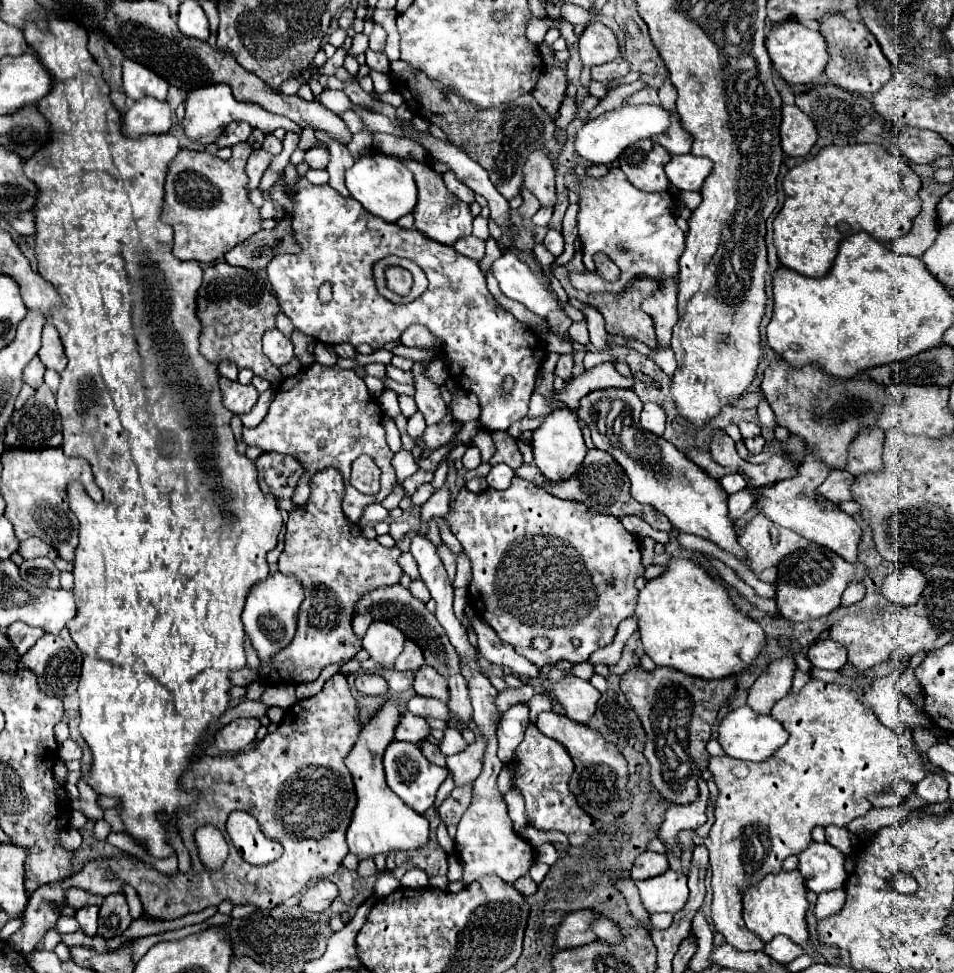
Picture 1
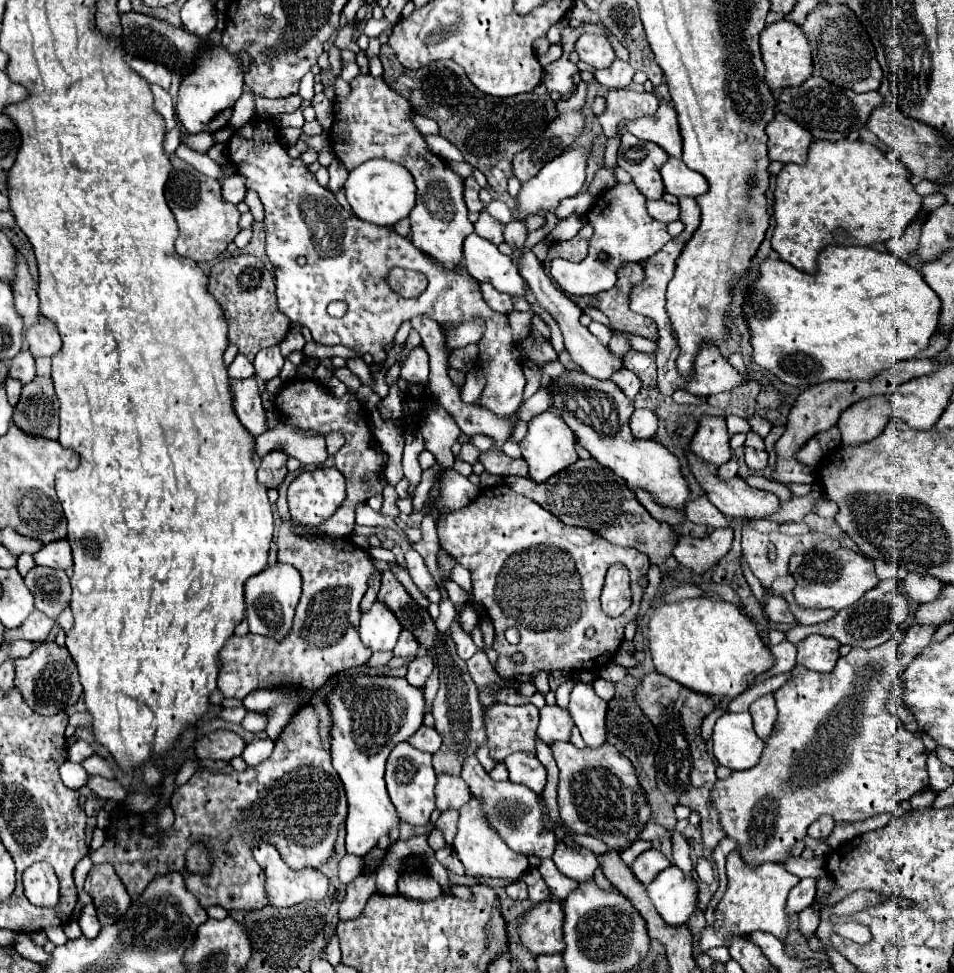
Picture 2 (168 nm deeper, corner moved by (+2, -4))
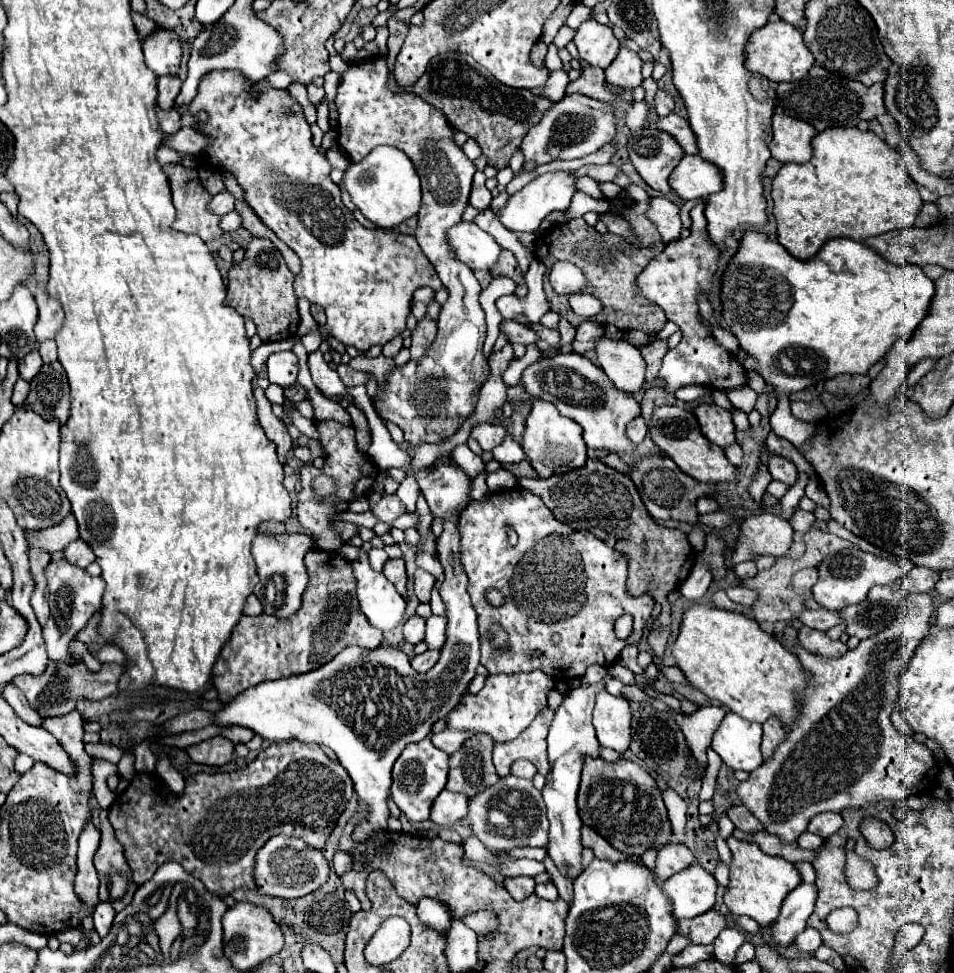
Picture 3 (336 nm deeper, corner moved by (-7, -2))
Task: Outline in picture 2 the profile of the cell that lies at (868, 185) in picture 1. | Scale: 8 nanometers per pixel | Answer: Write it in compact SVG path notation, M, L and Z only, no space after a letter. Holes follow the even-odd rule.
M814 141L808 151L808 161L804 165L788 163L776 177L774 191L774 235L772 249L778 257L798 271L816 273L818 271L818 255L826 245L838 245L844 237L850 235L850 245L874 245L886 243L890 239L902 237L906 227L914 221L922 207L922 197L916 193L910 183L908 171L888 155L880 153L874 145L864 141Z

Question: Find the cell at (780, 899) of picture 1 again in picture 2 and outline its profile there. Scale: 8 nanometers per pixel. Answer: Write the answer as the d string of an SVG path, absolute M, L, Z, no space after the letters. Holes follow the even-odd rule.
M736 851L728 855L726 873L728 873L728 891L714 911L714 925L706 925L700 931L698 941L700 951L706 953L710 947L724 945L724 937L728 937L728 933L750 935L754 931L766 931L784 941L788 935L786 899L790 889L798 885L800 879L788 873L782 863L768 863L760 865L760 869L748 869L744 861L740 861L740 855Z

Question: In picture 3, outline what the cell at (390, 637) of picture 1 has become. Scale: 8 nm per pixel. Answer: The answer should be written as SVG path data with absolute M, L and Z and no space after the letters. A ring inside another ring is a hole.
M359 553L351 563L357 599L365 617L381 631L395 629L405 617L405 599L383 573L371 569L367 553Z

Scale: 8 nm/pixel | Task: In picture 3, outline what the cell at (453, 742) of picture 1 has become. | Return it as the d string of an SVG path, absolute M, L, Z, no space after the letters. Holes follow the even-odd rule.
M513 775L499 779L499 783L495 783L493 787L485 789L483 793L479 793L477 797L473 797L469 801L467 819L471 823L473 835L489 851L509 851L513 847L547 847L547 843L549 843L549 839L547 839L547 835L549 835L549 821L547 821L545 801L541 797L541 791L537 791L529 779L521 779L521 777L513 777ZM489 809L499 809L499 811L507 813L513 819L517 833L513 837L499 835L495 831L495 827L491 827L489 821L487 821Z

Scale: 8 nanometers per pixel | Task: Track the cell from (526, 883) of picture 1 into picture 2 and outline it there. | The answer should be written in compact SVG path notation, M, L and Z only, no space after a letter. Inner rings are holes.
M520 879L520 881L514 881L506 887L506 893L510 899L528 899L528 887L526 883Z

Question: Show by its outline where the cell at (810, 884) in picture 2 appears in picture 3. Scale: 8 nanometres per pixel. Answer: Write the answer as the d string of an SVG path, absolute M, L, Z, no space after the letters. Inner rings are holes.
M801 883L783 899L779 917L769 925L769 935L777 947L789 947L795 937L805 931L805 923L813 913L815 899L817 889L815 885L807 883Z

